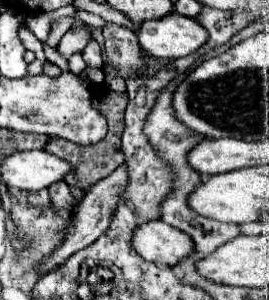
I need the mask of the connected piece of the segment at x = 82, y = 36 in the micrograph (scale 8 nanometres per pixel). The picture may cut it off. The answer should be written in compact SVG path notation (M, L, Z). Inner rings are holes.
M84 25L84 27L72 27L72 29L62 37L62 41L60 41L60 45L58 45L60 55L64 55L64 57L68 59L72 53L84 51L84 47L86 47L88 41L90 41L90 37L92 37L92 29L90 29L88 25Z

